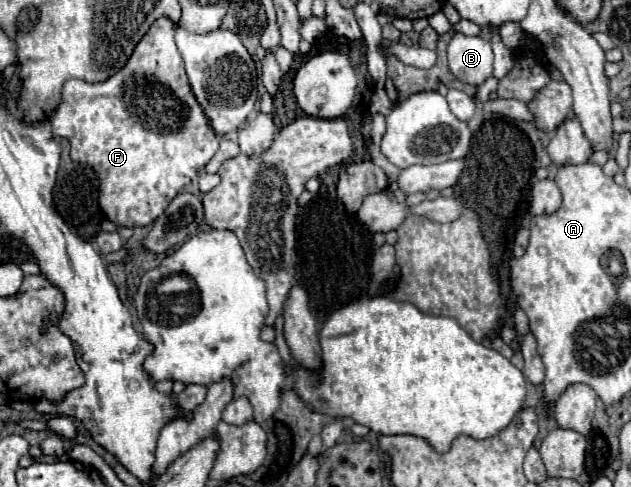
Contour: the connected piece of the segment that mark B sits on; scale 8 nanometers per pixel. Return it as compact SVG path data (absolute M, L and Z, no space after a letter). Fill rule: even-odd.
M454 34L448 44L448 64L452 74L472 86L492 76L492 46L482 36Z

